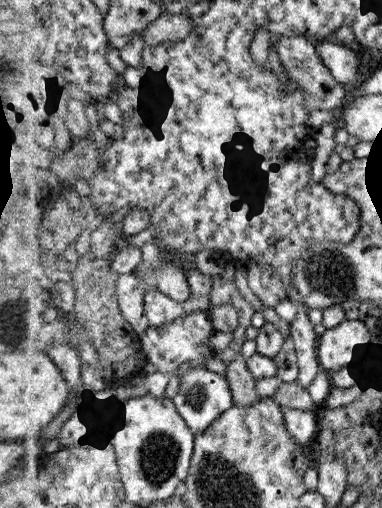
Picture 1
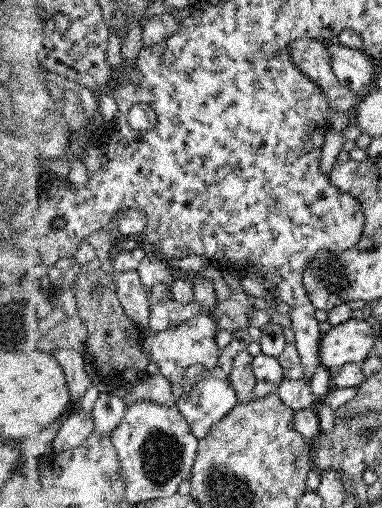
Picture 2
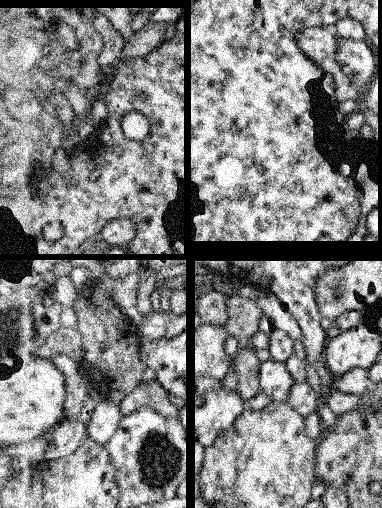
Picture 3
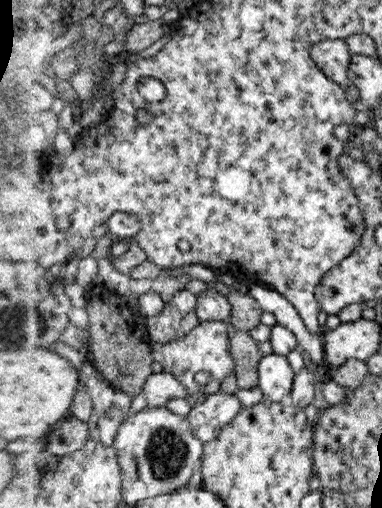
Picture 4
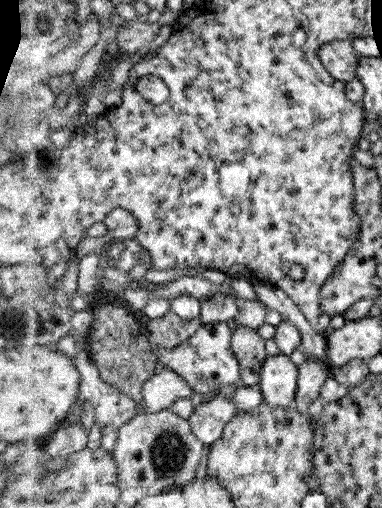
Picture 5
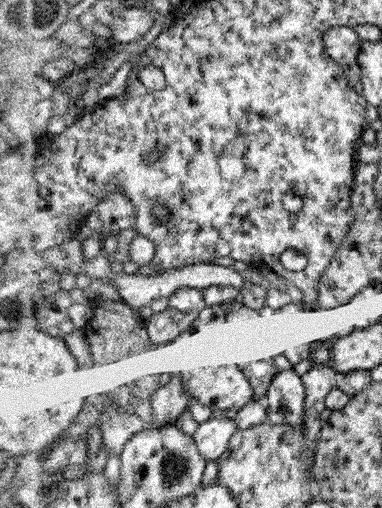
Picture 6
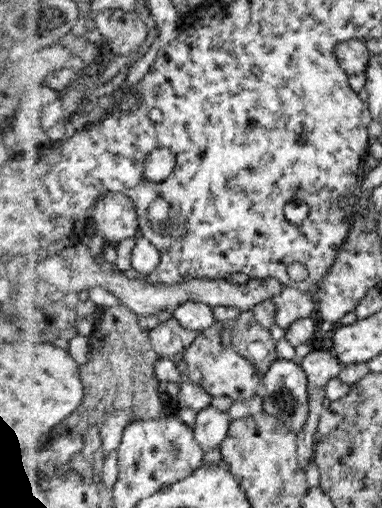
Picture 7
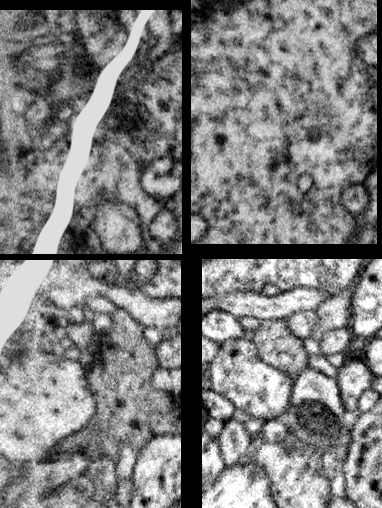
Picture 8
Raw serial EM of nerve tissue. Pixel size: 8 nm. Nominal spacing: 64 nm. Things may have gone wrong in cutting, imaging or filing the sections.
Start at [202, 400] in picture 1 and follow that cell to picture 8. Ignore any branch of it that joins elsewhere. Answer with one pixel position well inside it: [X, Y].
[236, 440]

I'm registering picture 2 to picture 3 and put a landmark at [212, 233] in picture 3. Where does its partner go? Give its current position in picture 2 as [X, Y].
[217, 246]

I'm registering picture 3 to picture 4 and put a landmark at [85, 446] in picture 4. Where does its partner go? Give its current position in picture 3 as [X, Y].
[79, 451]

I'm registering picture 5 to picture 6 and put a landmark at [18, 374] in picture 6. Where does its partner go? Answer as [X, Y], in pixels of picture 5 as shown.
[21, 387]

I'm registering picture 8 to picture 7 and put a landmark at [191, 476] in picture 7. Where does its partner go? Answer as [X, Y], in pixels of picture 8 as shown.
[216, 486]

